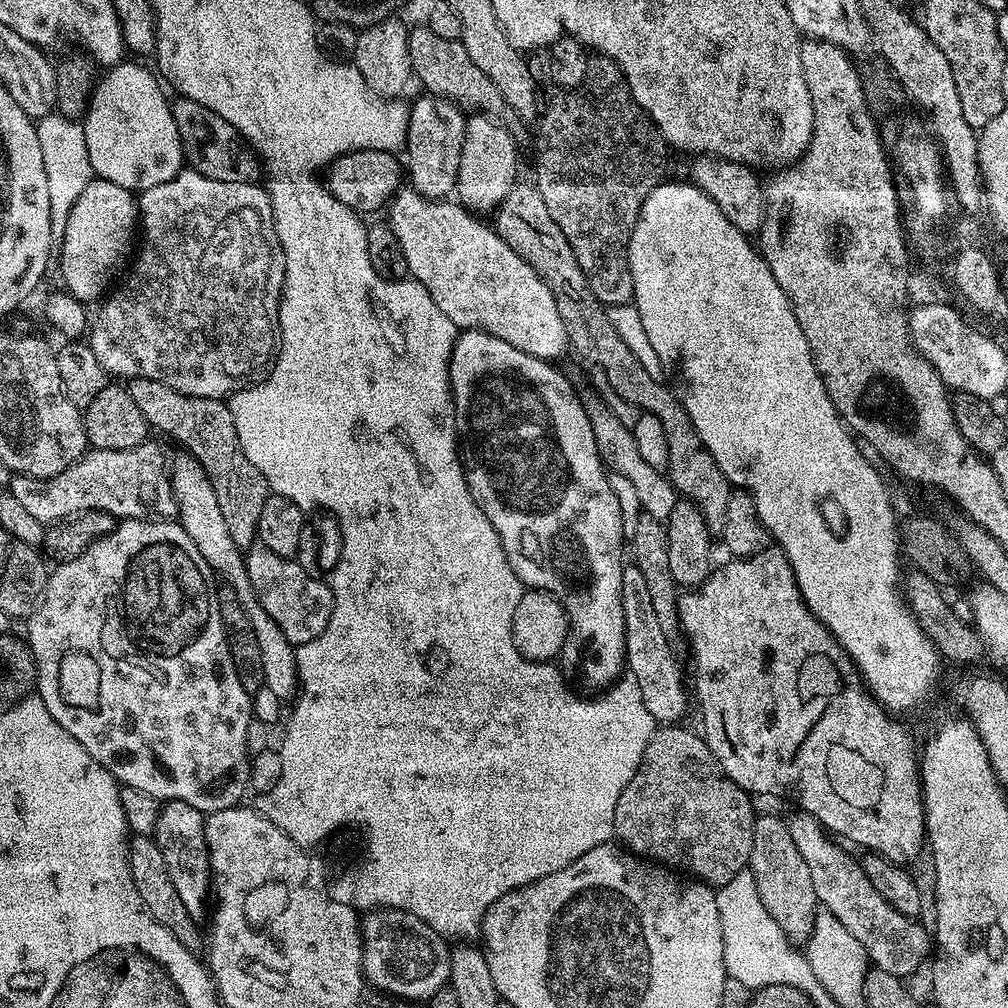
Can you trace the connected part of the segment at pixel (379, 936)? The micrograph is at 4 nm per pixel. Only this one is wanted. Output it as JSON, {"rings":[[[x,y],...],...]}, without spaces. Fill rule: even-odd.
{"rings":[[[377,908],[363,917],[360,939],[364,941],[364,977],[377,992],[409,1002],[424,1002],[448,984],[449,945],[422,918],[402,910]]]}

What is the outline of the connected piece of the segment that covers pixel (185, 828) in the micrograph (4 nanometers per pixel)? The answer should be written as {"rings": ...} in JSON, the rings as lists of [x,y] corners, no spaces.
{"rings":[[[165,800],[159,805],[154,839],[162,850],[162,858],[166,858],[166,870],[170,870],[170,880],[174,882],[174,890],[178,890],[178,898],[186,910],[198,922],[203,921],[210,912],[210,897],[214,892],[212,863],[208,857],[208,843],[204,833],[205,813],[194,806],[186,806],[186,802]]]}

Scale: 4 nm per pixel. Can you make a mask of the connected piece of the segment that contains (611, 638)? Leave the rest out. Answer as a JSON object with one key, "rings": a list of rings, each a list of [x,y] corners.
{"rings":[[[469,328],[461,331],[456,337],[456,345],[448,367],[448,377],[450,378],[450,386],[454,390],[452,401],[456,407],[456,430],[459,443],[462,445],[464,477],[470,486],[470,494],[474,498],[474,502],[478,502],[482,514],[486,514],[486,518],[490,518],[490,522],[502,542],[502,550],[506,550],[506,558],[510,562],[514,574],[520,579],[520,583],[528,590],[549,592],[566,610],[568,637],[558,657],[559,667],[573,681],[576,679],[582,687],[604,690],[615,684],[626,668],[624,659],[626,626],[622,614],[622,570],[625,561],[620,560],[620,547],[625,547],[626,544],[624,527],[622,526],[622,514],[618,510],[618,498],[614,498],[614,490],[610,490],[609,473],[606,471],[606,465],[596,445],[585,401],[580,401],[580,396],[572,389],[571,382],[555,368],[556,366],[555,363],[539,360],[522,350],[518,350],[518,346],[510,346],[510,342],[502,342],[502,338],[494,338],[494,334],[483,332],[477,328]]]}

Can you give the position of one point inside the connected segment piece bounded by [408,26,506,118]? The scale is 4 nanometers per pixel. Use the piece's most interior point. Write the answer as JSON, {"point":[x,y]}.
{"point":[444,69]}

